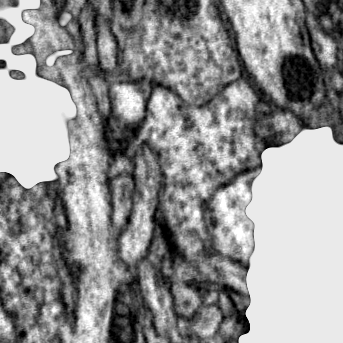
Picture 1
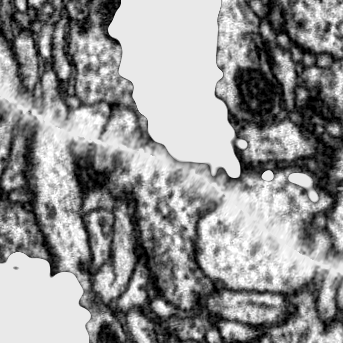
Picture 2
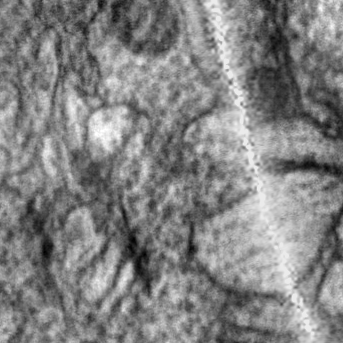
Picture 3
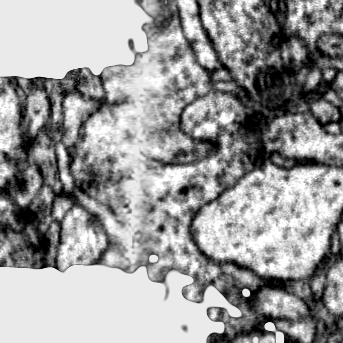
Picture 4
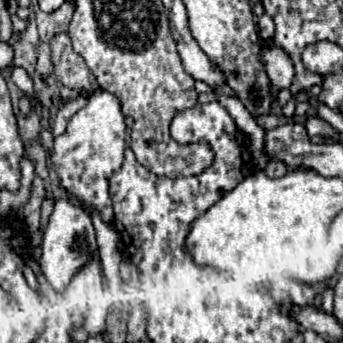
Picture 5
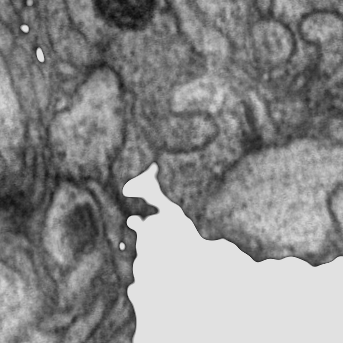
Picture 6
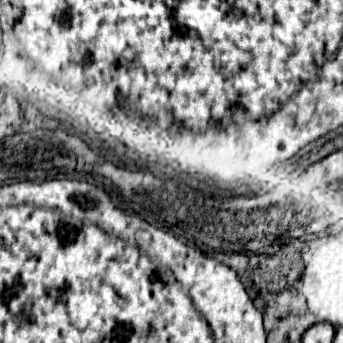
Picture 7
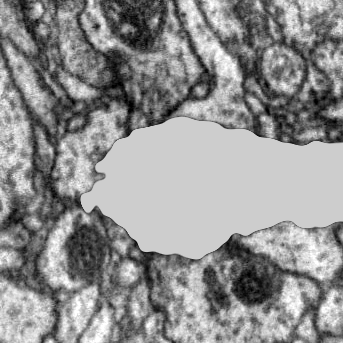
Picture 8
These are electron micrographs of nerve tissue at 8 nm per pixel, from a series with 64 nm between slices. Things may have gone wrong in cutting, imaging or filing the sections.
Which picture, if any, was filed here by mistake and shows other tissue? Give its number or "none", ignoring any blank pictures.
7

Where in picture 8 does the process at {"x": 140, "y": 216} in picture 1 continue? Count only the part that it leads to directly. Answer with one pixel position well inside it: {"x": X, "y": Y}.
{"x": 73, "y": 318}

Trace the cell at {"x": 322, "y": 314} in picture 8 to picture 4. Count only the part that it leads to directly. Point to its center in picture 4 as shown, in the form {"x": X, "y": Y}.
{"x": 339, "y": 298}

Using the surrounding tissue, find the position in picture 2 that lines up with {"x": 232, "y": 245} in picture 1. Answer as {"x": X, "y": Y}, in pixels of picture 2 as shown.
{"x": 215, "y": 272}

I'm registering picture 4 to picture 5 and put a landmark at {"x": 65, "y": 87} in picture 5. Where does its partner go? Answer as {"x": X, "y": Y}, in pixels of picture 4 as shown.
{"x": 76, "y": 94}

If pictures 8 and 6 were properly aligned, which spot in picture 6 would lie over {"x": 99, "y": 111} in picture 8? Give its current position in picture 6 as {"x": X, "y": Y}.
{"x": 89, "y": 90}

